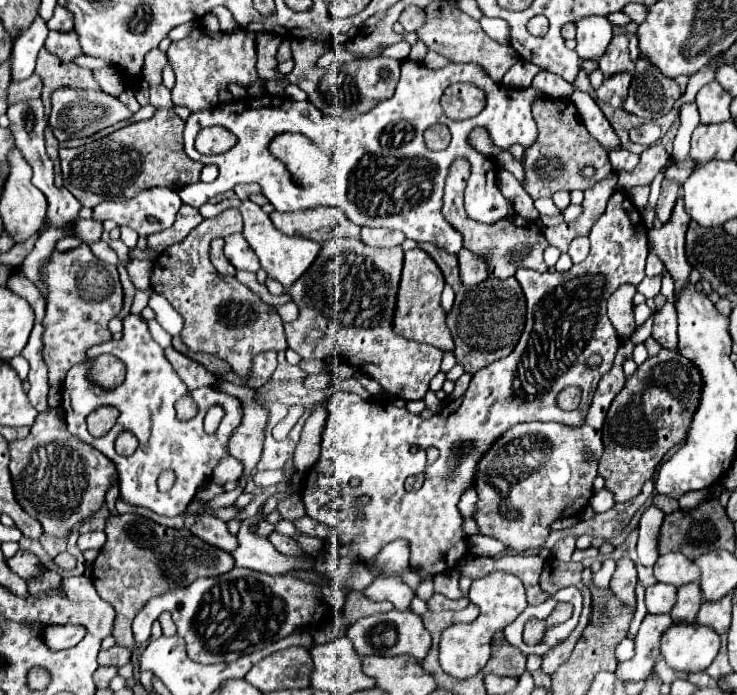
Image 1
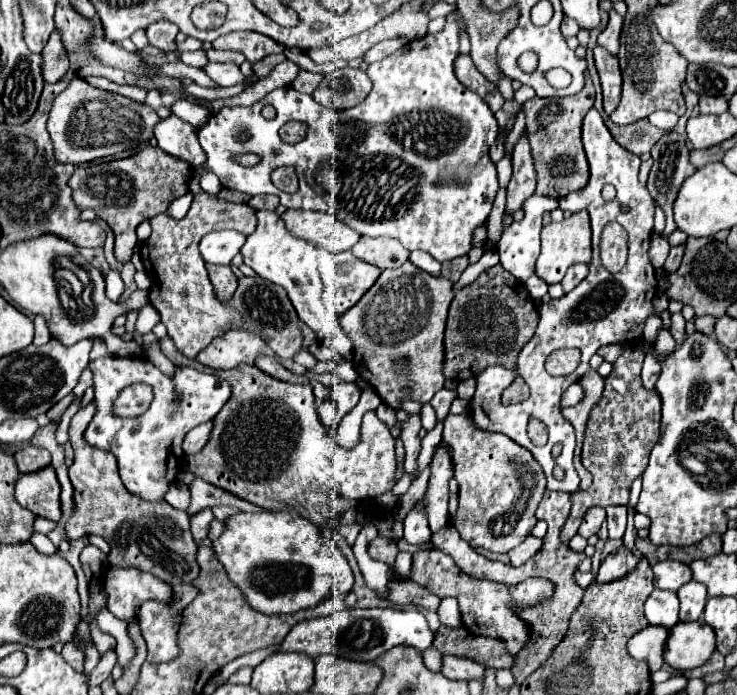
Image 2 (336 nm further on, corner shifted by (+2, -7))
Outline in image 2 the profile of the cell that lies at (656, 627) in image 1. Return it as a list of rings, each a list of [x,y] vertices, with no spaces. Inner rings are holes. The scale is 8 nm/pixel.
[[[646,626],[638,634],[634,634],[628,642],[628,652],[636,660],[644,660],[652,672],[660,670],[664,664],[662,652],[668,638],[668,630],[664,626]]]

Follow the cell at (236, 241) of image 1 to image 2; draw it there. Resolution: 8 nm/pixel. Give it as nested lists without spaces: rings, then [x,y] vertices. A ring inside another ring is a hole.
[[[236,230],[210,232],[200,240],[200,254],[208,264],[230,264],[244,242],[246,236]]]

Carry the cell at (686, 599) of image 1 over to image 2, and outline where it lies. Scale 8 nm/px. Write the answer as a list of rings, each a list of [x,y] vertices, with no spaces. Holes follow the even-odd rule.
[[[690,580],[688,584],[684,584],[678,590],[678,598],[680,598],[680,620],[682,622],[694,622],[702,616],[704,606],[706,606],[706,588],[704,584]]]

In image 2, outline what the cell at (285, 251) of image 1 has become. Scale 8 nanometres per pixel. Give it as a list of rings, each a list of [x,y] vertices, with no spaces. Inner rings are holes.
[[[260,210],[258,228],[254,234],[250,234],[246,238],[246,244],[242,246],[242,254],[244,254],[244,264],[248,264],[258,276],[286,288],[300,320],[316,332],[316,336],[322,344],[334,346],[344,360],[352,360],[352,340],[340,328],[338,314],[334,310],[326,308],[326,304],[322,300],[324,284],[318,274],[318,248],[314,244],[292,236],[286,230],[284,220],[276,212]]]

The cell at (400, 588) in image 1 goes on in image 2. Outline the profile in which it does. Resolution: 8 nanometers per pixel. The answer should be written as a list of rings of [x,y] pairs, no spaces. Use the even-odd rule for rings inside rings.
[[[292,506],[262,512],[238,512],[226,518],[224,526],[224,532],[212,542],[216,560],[220,560],[228,578],[240,588],[248,606],[260,614],[294,614],[298,610],[312,608],[328,598],[348,594],[354,584],[354,574],[336,542],[332,538],[324,538],[318,526],[306,520]]]

